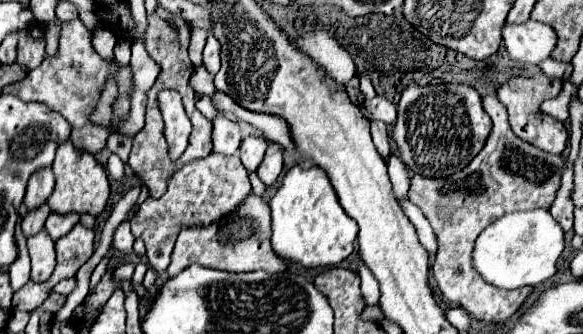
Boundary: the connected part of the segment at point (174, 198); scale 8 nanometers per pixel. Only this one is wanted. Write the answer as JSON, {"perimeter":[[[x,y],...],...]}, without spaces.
{"perimeter":[[[209,154],[205,160],[193,160],[185,164],[179,172],[169,178],[169,188],[161,198],[147,198],[131,223],[135,223],[135,238],[143,238],[146,246],[146,259],[155,272],[165,272],[171,262],[171,252],[181,228],[207,226],[223,216],[229,216],[243,204],[243,198],[251,194],[249,172],[243,168],[239,154],[223,156]]]}

